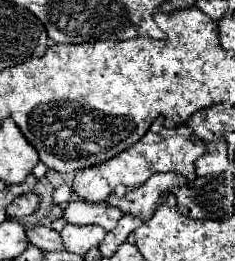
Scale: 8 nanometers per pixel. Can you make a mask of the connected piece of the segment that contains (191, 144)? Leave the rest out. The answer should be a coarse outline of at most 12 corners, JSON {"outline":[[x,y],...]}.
{"outline":[[155,119],[141,143],[77,171],[73,191],[101,203],[119,183],[175,171],[193,181],[205,143]]}

